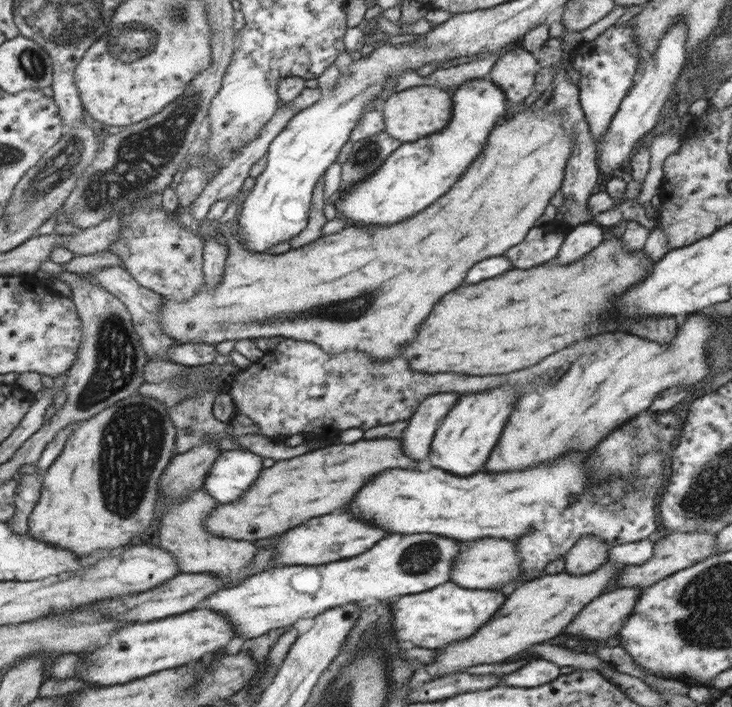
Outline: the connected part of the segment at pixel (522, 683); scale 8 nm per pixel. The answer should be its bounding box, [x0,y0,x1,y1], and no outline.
[503,660,559,688]

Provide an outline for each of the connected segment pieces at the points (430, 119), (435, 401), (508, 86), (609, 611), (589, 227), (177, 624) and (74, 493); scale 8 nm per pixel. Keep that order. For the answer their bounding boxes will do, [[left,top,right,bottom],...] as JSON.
[[379,85,453,144],[400,392,461,465],[488,45,540,102],[565,587,642,640],[555,222,601,264],[81,610,235,686],[30,394,175,558]]

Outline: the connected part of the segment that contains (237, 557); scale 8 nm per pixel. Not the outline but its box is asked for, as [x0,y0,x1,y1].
[158,487,256,588]

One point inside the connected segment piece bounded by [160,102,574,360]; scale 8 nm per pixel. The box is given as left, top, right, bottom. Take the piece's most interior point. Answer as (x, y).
(361, 288)

